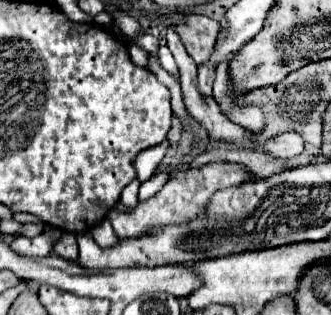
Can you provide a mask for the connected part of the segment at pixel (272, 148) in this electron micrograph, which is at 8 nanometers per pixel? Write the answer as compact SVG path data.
M293 130L279 134L263 144L263 150L275 158L293 158L293 156L301 154L303 148L305 148L305 142L303 142L301 134L297 134Z

